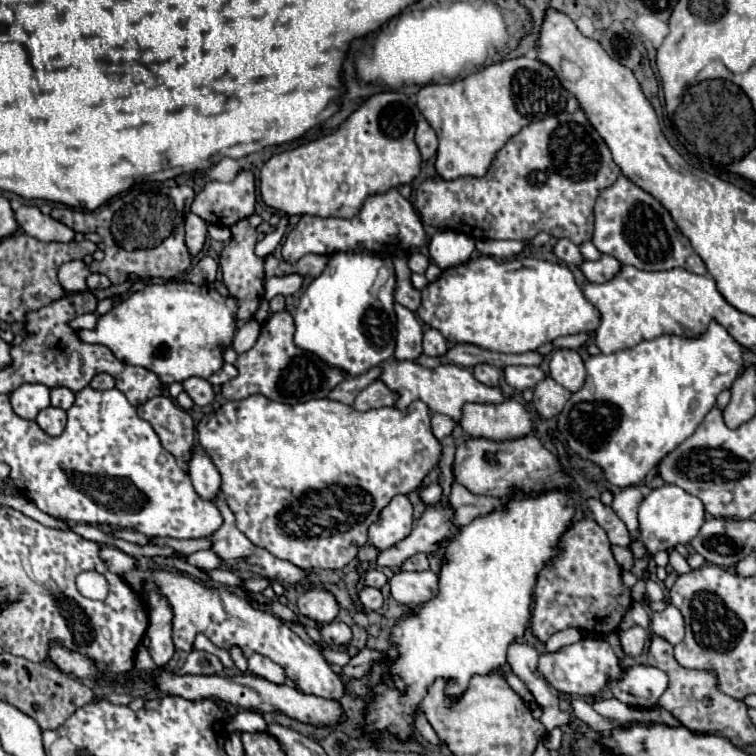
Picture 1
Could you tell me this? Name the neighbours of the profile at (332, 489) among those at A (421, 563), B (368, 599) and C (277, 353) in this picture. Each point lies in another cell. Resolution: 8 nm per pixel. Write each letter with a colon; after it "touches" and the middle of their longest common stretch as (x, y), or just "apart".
A: apart
B: apart
C: touches (275, 400)

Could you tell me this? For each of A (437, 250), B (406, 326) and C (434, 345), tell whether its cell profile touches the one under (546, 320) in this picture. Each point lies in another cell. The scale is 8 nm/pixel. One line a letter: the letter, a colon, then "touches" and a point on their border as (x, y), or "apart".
A: touches (458, 264)
B: touches (420, 320)
C: touches (440, 332)

